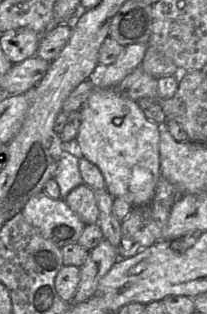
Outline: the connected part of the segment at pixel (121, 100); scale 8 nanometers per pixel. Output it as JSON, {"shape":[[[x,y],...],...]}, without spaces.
{"shape":[[[95,87],[79,112],[80,126],[75,141],[81,156],[101,171],[108,193],[132,207],[152,201],[161,177],[161,126],[149,120],[138,103],[121,95],[116,87]]]}

